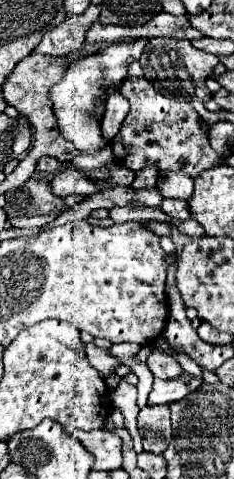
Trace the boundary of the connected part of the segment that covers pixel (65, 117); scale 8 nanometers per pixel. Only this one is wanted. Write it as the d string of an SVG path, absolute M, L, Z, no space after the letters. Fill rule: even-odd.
M131 39L123 43L113 43L97 55L83 57L65 73L63 81L59 81L57 87L51 89L53 111L59 119L59 127L63 135L77 147L77 151L85 155L95 155L109 145L101 133L101 119L105 113L103 97L111 85L117 85L121 79L127 77L127 65L131 61L139 61L147 41L149 39ZM85 109L95 109L95 115L85 115Z

